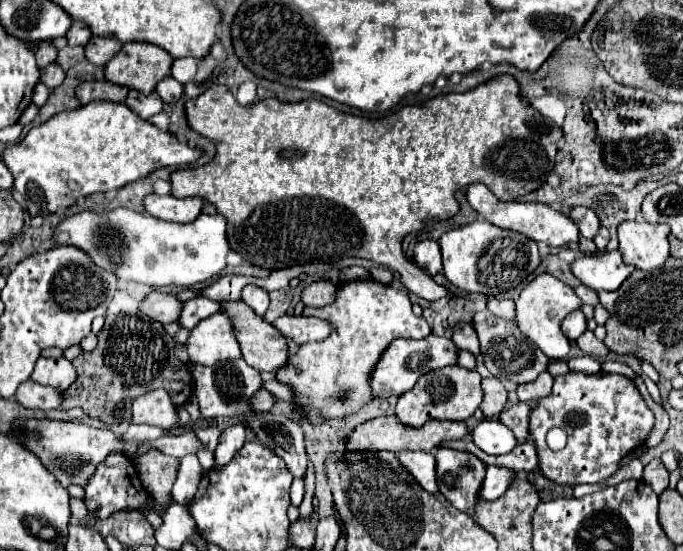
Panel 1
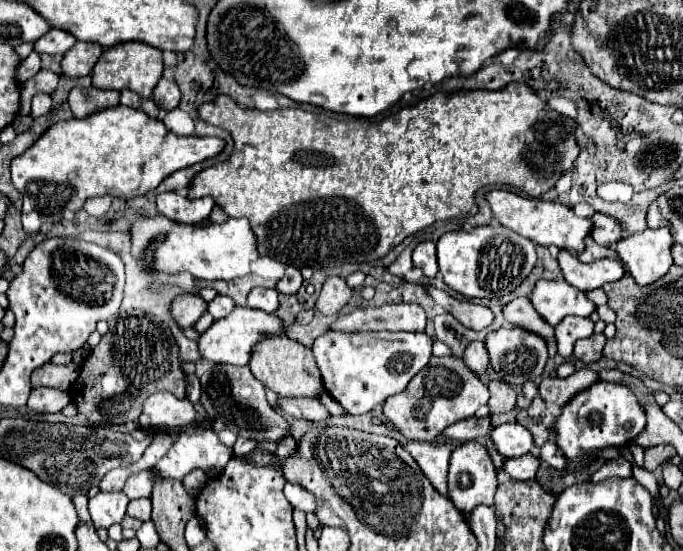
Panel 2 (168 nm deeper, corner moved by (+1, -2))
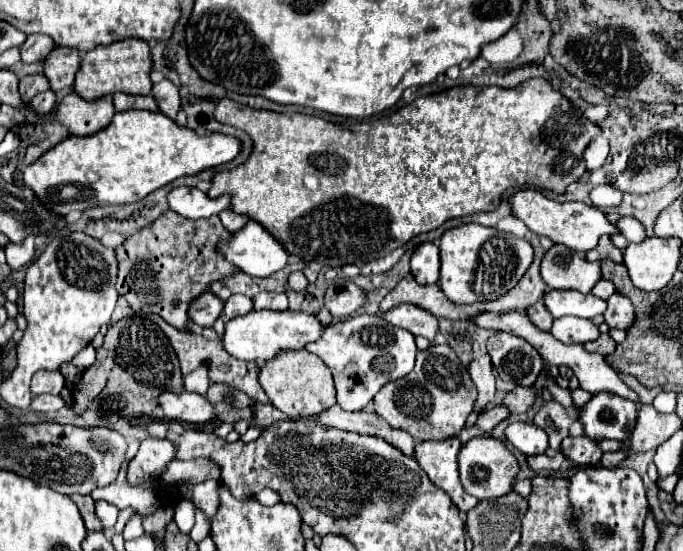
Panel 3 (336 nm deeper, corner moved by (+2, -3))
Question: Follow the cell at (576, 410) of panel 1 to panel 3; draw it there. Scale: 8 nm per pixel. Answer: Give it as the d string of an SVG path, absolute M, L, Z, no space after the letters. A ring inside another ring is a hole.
M599 392L585 408L581 408L579 420L583 422L589 438L625 440L635 428L637 406L611 392Z

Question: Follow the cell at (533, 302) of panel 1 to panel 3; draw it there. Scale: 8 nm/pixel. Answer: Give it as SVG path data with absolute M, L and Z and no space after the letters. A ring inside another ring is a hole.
M551 290L545 296L545 306L555 318L559 316L593 318L607 310L607 300L595 298L593 294L581 294L575 290Z

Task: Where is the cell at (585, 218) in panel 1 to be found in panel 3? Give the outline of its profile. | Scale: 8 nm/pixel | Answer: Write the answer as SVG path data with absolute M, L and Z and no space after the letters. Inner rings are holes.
M621 218L617 222L617 228L619 228L619 234L613 236L613 242L619 240L621 246L627 246L631 242L639 244L639 242L643 242L647 238L645 226L637 218Z

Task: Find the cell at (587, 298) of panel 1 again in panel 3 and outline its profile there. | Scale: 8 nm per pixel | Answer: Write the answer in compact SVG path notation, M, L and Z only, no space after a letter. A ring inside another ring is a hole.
M601 278L601 280L593 286L593 290L591 290L591 294L599 296L599 298L603 298L603 300L607 300L613 292L615 292L613 282L611 282L611 280L605 280L605 278Z

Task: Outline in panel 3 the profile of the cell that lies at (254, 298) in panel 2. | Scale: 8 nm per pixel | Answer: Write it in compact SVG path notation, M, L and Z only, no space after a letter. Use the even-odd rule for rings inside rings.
M261 292L253 298L255 310L287 310L287 296L277 292Z

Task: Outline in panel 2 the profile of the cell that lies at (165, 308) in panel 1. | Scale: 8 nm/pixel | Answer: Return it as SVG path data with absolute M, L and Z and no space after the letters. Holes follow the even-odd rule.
M182 293L170 303L170 315L180 327L192 327L196 319L204 313L206 301L192 293Z

